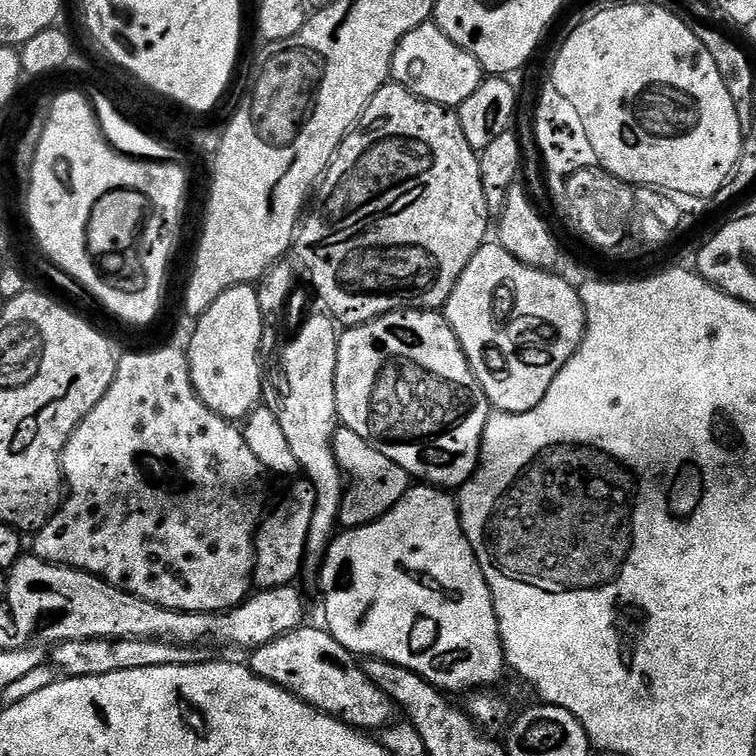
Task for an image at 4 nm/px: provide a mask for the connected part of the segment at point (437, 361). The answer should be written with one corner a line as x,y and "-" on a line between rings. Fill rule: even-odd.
409,308
403,312
391,312
385,316
380,316
376,320
371,320
365,324
357,324
341,331
338,336
340,345
338,346
338,362
336,363
336,377
334,378
334,394
336,395
336,418
343,427
354,430
354,434
359,434
361,438
366,438
390,462
402,466
402,470
408,472
409,477
418,479
428,486
435,486
441,490
456,490
472,478
480,462
480,447
484,441
484,431
488,425
488,418
494,409
488,403
486,390
478,382
458,338
454,334
452,327
448,325
443,315
436,310
421,310

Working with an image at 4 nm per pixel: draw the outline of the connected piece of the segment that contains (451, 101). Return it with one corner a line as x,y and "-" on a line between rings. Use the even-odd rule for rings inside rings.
429,22
410,30
406,38
398,46
392,59
391,79
410,90
415,96
429,100
435,104
442,104
446,108
455,109
482,83
482,69
478,61
466,50
462,50
435,22

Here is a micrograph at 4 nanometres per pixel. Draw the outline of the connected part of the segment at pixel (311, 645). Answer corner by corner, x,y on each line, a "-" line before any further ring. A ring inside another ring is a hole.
308,627
295,628
290,634
284,634
282,638
266,642
266,646
255,649
250,659
252,673
266,682
285,688
303,704
343,720
351,728
376,734
389,727
398,716
396,703
382,694
382,690
370,682
370,678
366,678
357,657
347,652
328,633
327,627

